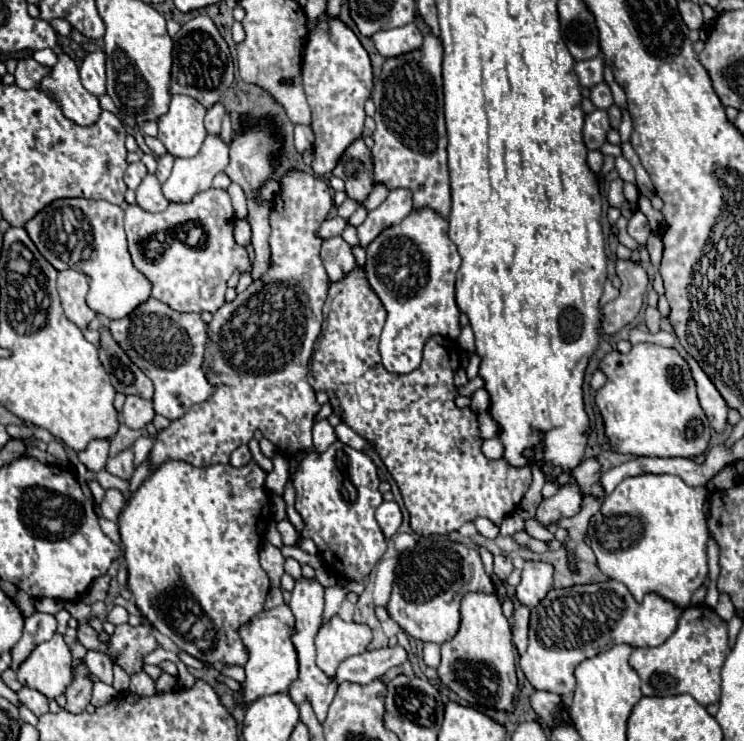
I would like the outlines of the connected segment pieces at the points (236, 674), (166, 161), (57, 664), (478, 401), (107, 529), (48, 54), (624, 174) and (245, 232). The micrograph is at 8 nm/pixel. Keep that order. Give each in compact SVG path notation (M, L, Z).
M221 664L221 666L219 666L219 672L221 672L221 674L225 674L225 676L229 676L229 678L233 678L233 680L237 680L237 682L245 680L243 666L229 666L229 664Z
M165 154L165 156L161 156L157 162L159 162L159 166L157 166L157 172L155 172L155 176L159 178L159 182L165 182L167 178L169 178L169 174L171 174L171 168L173 168L173 156L171 154Z
M57 632L51 640L39 644L17 668L17 680L47 698L57 698L71 684L71 652Z
M479 388L473 396L471 396L471 404L469 404L469 408L475 412L475 414L483 414L483 412L487 412L489 410L489 394L487 394L487 390L485 388Z
M99 518L99 526L101 526L101 530L103 530L105 536L109 536L113 542L119 544L119 530L117 530L117 524L115 522L109 522L109 520Z
M37 50L33 52L33 58L45 68L53 68L57 64L57 54L53 50Z
M617 158L617 162L615 162L615 168L617 168L617 172L619 172L619 176L621 176L623 180L635 182L635 172L633 172L631 164L629 164L625 158Z
M245 218L235 222L235 242L239 246L247 246L251 242L251 226L249 226L249 222Z

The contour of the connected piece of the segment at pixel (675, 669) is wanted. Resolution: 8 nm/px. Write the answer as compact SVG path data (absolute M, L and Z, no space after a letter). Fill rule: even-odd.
M689 606L677 630L669 640L655 648L635 648L629 664L641 678L641 692L645 696L675 696L691 694L699 704L707 706L721 698L721 668L727 658L727 622L717 616L709 606Z

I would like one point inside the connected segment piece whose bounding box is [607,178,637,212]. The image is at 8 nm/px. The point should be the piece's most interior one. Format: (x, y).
(615, 197)

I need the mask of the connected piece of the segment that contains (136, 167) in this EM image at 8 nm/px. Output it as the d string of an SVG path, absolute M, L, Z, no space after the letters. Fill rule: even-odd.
M135 162L135 164L129 164L127 172L125 172L125 184L135 190L139 186L139 182L147 176L147 168L143 162Z

